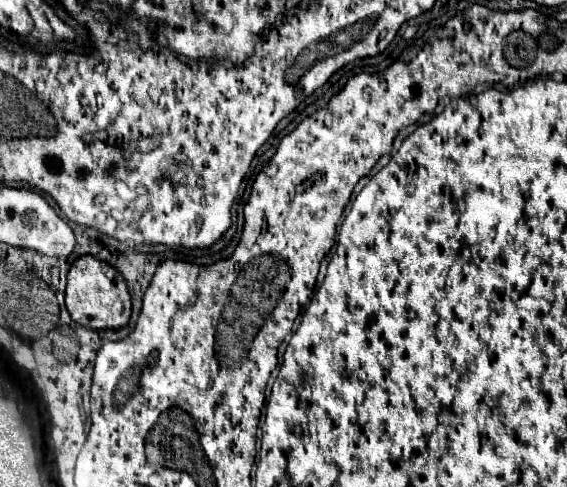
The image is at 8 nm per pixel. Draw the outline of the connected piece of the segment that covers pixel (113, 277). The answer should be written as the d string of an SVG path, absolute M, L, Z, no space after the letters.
M89 254L75 258L69 268L65 304L71 318L91 330L123 328L131 316L131 296L123 274L107 262L101 262Z

